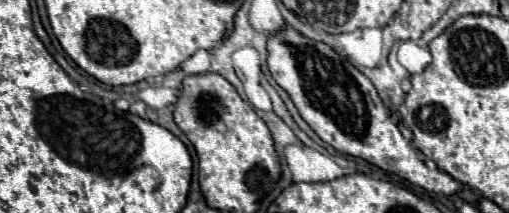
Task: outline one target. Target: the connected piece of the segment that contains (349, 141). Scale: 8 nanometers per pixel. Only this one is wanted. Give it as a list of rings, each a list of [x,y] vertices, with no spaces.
[[[285,23],[279,31],[269,33],[267,67],[277,85],[289,93],[291,101],[295,103],[307,125],[335,151],[361,157],[427,191],[453,195],[463,187],[451,175],[439,169],[427,169],[413,145],[391,121],[389,109],[383,105],[369,77],[353,67],[327,43],[305,37],[295,27]]]

